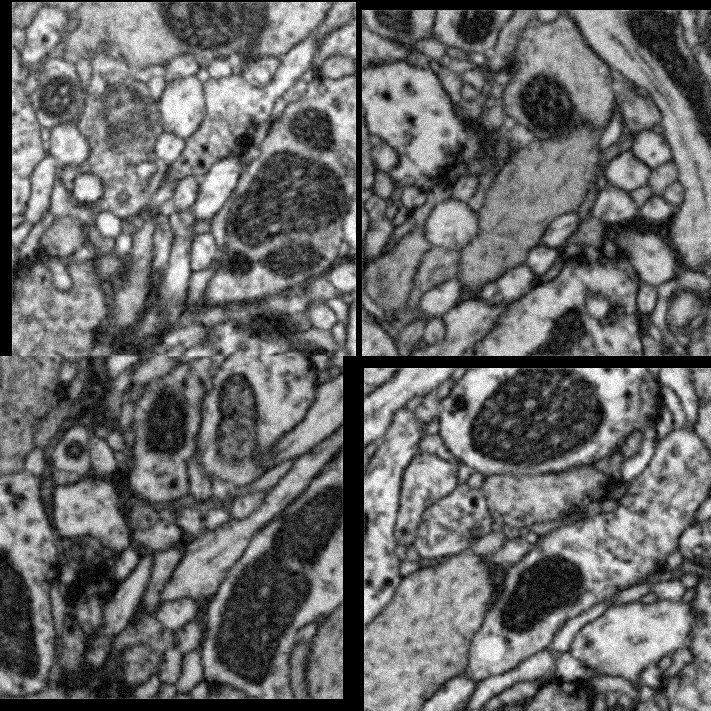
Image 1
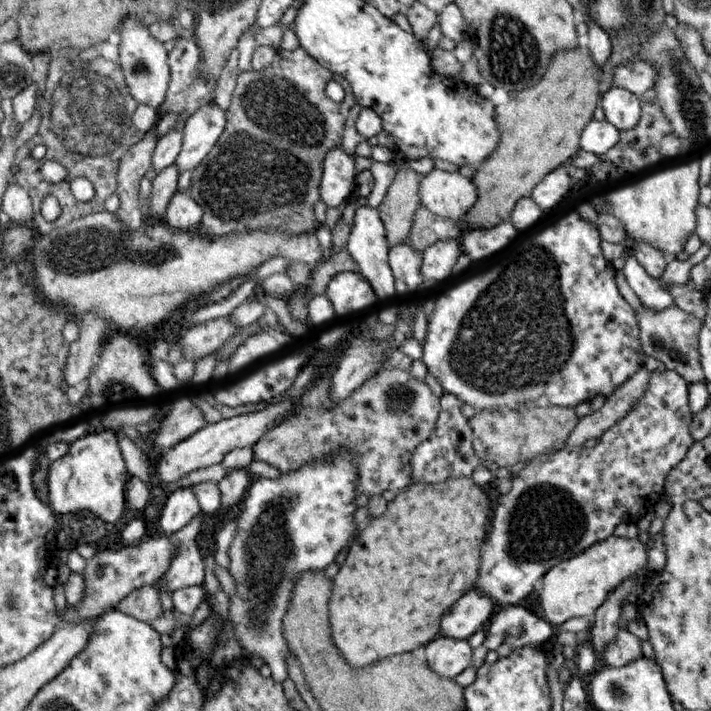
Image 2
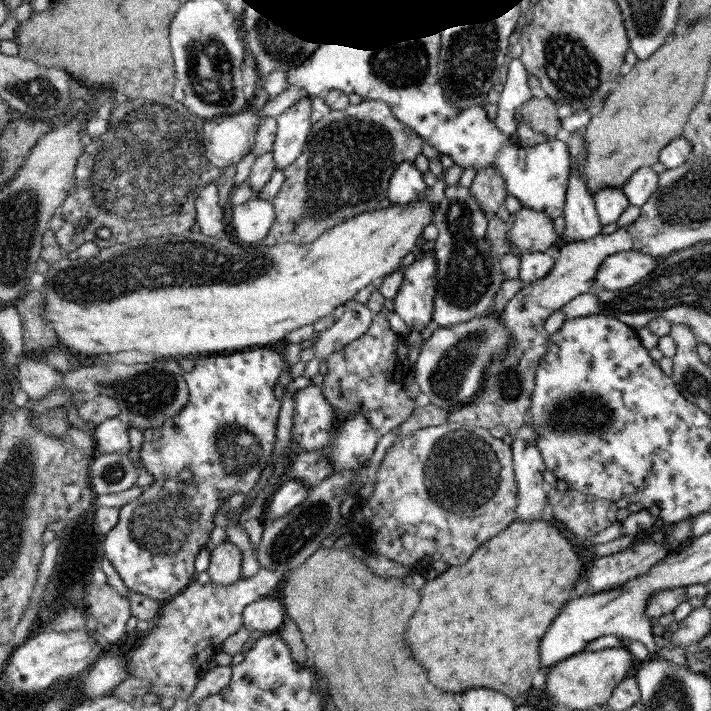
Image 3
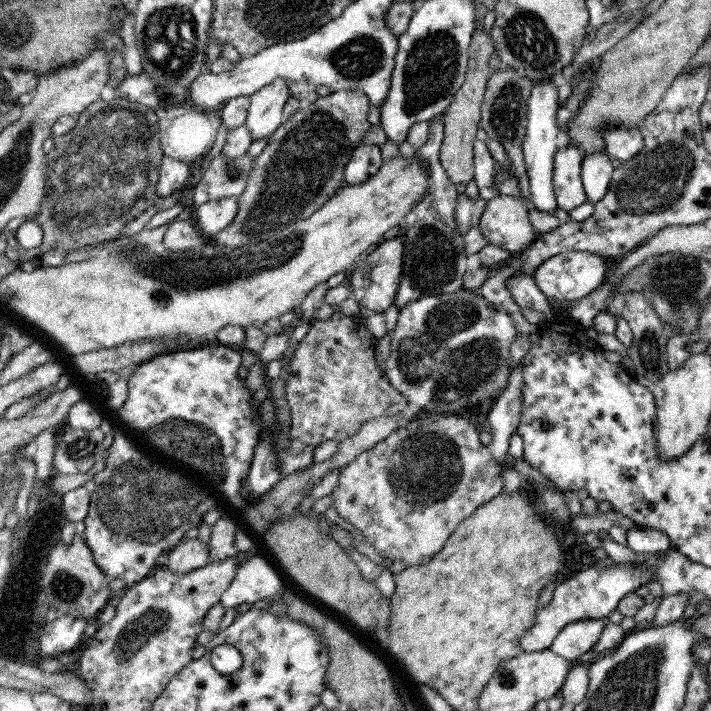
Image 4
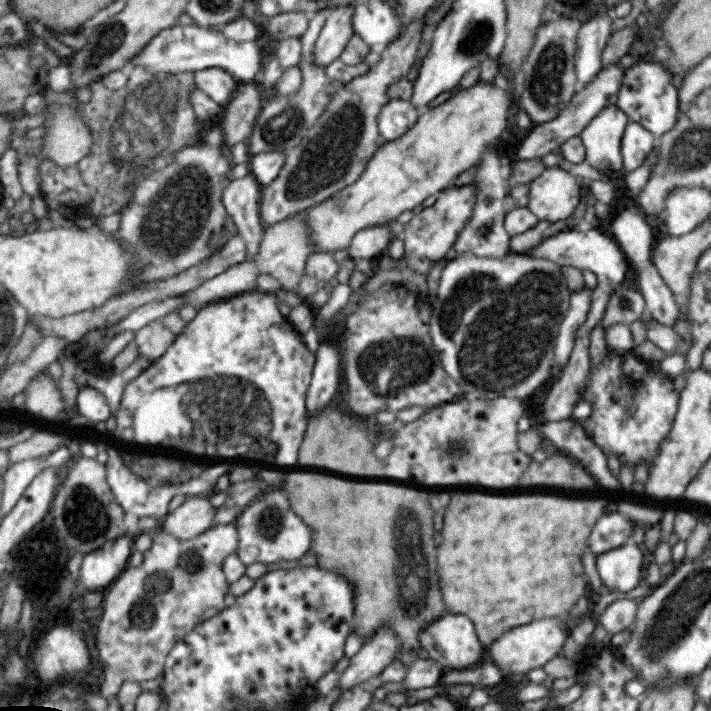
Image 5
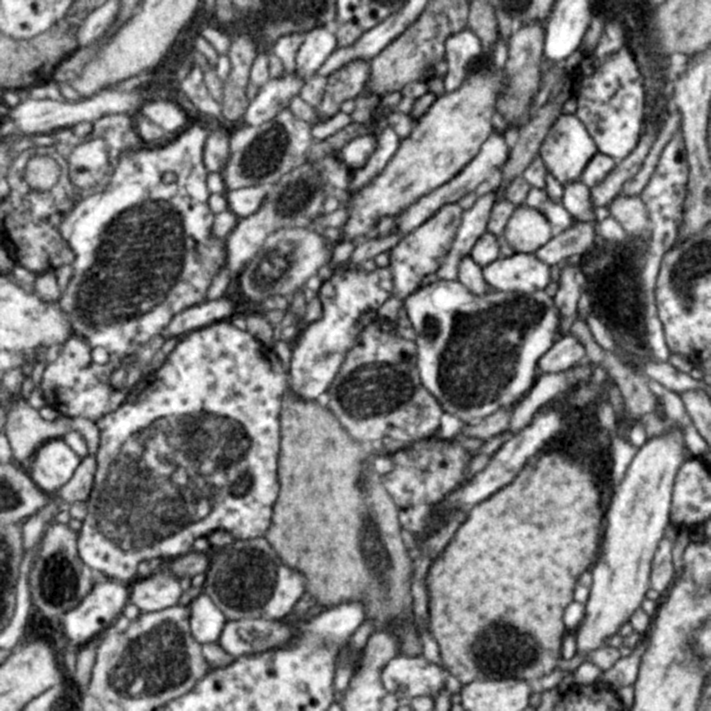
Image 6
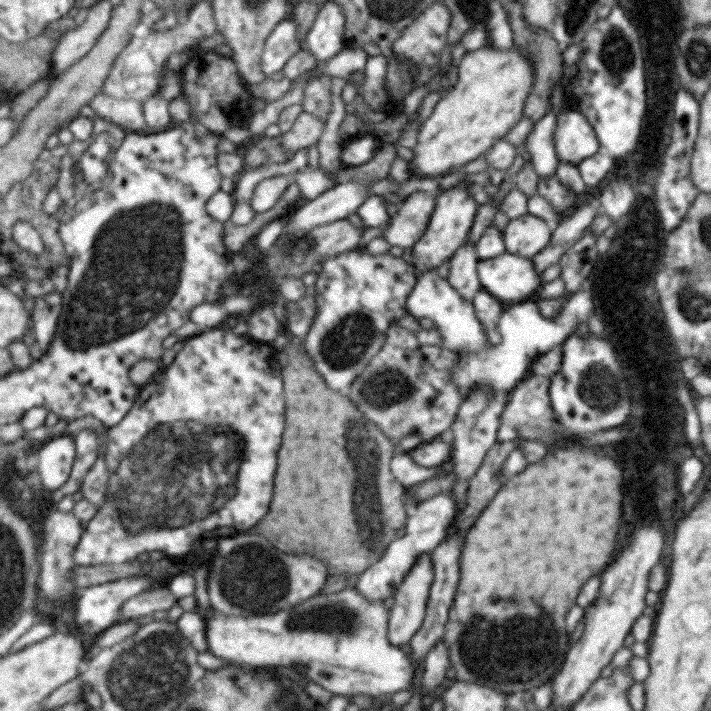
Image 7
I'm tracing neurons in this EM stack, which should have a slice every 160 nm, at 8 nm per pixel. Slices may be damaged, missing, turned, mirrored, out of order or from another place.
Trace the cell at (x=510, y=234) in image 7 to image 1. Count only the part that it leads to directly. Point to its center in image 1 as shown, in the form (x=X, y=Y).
(x=453, y=225)

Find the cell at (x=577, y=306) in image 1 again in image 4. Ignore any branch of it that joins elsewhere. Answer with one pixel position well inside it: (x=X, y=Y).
(x=601, y=434)

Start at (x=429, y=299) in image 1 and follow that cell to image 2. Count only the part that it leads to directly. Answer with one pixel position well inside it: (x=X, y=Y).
(x=438, y=260)

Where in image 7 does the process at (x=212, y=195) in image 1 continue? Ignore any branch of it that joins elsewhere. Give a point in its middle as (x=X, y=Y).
(x=327, y=40)

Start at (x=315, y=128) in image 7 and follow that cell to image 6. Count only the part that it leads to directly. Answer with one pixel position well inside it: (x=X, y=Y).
(x=349, y=83)

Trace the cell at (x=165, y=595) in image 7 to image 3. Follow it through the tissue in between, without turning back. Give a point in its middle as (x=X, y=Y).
(x=226, y=567)

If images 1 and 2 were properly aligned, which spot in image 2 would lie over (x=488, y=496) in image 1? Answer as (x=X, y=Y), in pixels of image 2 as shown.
(x=464, y=427)

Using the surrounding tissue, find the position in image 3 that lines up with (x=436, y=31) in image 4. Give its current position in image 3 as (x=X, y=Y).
(x=475, y=39)

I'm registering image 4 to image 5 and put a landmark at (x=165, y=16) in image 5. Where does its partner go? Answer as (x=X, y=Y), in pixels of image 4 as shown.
(x=122, y=62)

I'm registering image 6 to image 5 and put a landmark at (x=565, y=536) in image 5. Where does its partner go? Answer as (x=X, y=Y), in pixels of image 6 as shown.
(x=539, y=589)

